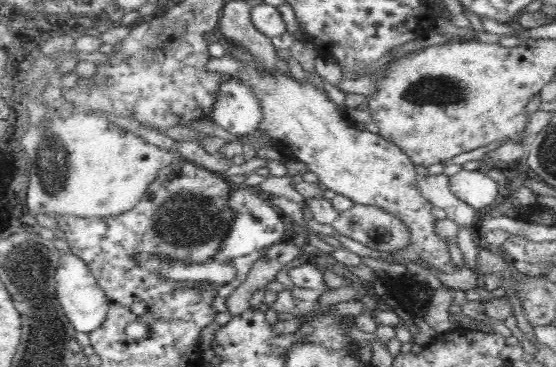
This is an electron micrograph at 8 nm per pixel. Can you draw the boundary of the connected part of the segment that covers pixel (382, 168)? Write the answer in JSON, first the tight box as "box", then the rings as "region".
{"box":[233,44,468,275],"region":[[[237,44],[233,49],[236,50],[234,57],[244,61],[243,68],[233,77],[251,87],[262,108],[262,119],[257,129],[263,129],[271,137],[272,142],[282,143],[282,147],[286,147],[285,155],[292,155],[292,157],[296,157],[297,161],[305,163],[309,167],[309,171],[319,177],[318,183],[324,189],[331,189],[338,195],[344,195],[355,204],[376,206],[386,210],[389,214],[400,218],[408,226],[412,233],[412,242],[409,247],[400,252],[390,252],[396,256],[396,264],[416,263],[419,258],[422,258],[447,275],[468,267],[466,263],[464,266],[452,264],[452,256],[450,256],[446,240],[434,232],[434,222],[437,219],[430,212],[433,205],[418,190],[418,177],[414,170],[415,163],[396,144],[384,139],[378,133],[374,134],[368,130],[360,131],[356,126],[350,126],[350,123],[336,108],[336,104],[326,96],[326,92],[316,88],[312,82],[308,82],[308,80],[297,81],[290,74],[280,73],[277,68],[269,72],[258,70],[254,56],[250,52]]]}

